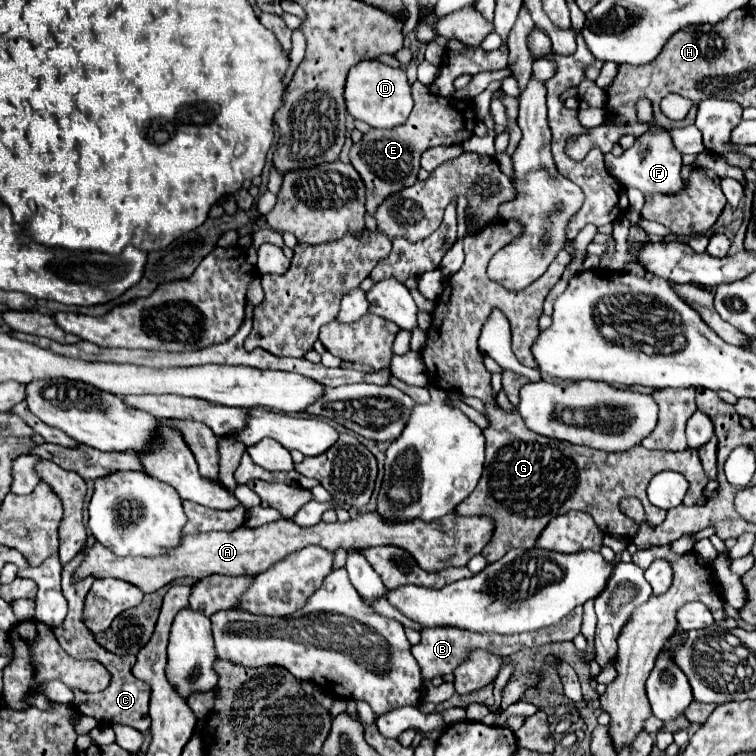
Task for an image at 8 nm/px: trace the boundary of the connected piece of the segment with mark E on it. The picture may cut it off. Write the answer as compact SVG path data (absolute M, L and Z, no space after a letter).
M414 82L412 84L414 96L414 110L406 124L390 130L370 130L362 136L360 142L352 144L350 162L362 176L368 196L366 196L366 210L370 216L376 214L378 206L394 192L400 192L416 182L416 174L420 170L420 154L432 146L450 146L460 144L472 136L476 114L474 102L466 98L444 98L438 94L428 92L428 86Z

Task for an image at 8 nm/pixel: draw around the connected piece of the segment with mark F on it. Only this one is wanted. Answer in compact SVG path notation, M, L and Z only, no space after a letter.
M666 132L660 134L642 134L636 138L634 146L624 150L622 156L606 156L606 168L610 176L614 176L624 188L638 188L642 194L680 194L684 192L682 180L682 154L672 144Z

